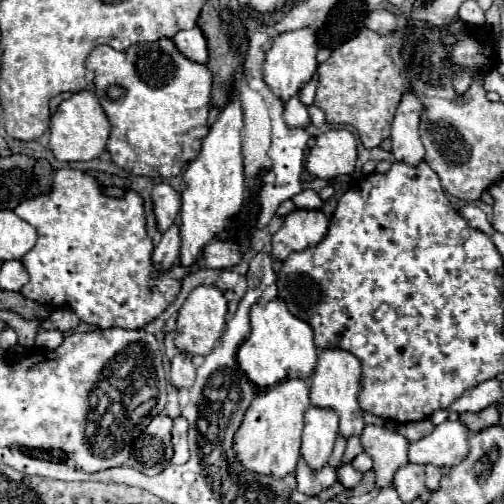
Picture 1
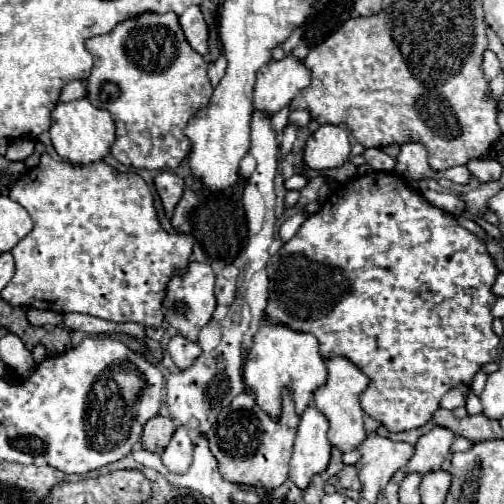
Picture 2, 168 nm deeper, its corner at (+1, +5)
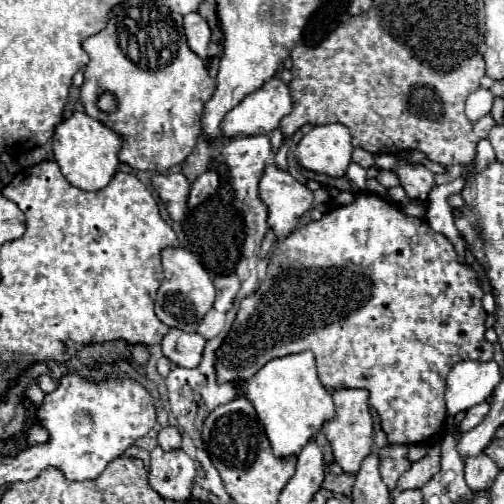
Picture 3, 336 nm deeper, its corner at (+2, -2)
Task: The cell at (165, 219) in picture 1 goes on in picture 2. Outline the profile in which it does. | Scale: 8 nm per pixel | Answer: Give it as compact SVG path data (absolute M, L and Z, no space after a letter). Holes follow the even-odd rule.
M161 171L159 177L155 177L155 189L163 201L166 216L172 217L175 205L183 197L185 181L181 177L175 177L175 173L171 171Z

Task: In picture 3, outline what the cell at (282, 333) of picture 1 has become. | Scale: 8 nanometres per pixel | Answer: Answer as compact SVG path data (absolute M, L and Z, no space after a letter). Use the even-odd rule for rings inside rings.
M310 350L266 362L246 380L246 398L256 408L276 456L296 456L306 446L306 440L316 438L322 424L334 416L332 394L318 380L314 354Z

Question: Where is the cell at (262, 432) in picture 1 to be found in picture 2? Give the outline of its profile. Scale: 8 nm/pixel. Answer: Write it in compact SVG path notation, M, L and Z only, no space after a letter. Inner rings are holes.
M283 391L281 421L273 421L269 415L265 415L263 409L253 409L253 403L255 397L251 393L241 393L229 403L229 407L221 411L217 427L209 433L209 449L215 455L219 473L225 481L253 489L277 489L283 485L283 481L287 481L299 417L287 391Z

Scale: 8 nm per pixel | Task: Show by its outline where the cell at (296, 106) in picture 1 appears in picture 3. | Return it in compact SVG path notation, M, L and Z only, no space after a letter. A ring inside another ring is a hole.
M276 164L266 166L260 198L268 206L268 224L278 238L286 238L312 208L312 192Z

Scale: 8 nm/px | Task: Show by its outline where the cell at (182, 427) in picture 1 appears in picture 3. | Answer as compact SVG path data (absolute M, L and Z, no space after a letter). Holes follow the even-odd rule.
M154 448L150 452L150 486L162 496L170 500L186 500L190 496L190 488L196 476L194 460L182 450L164 452L162 448Z

